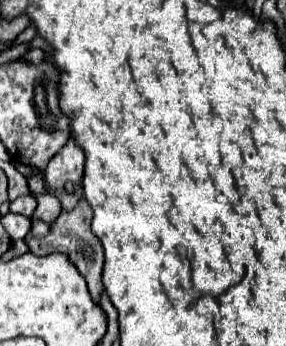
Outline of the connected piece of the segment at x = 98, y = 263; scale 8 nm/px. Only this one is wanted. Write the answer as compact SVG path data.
M85 198L79 200L79 204L71 210L71 212L61 212L53 222L51 222L51 230L47 236L43 238L35 238L31 234L25 236L25 242L29 246L29 252L37 254L37 256L47 256L51 252L61 252L67 254L67 258L75 264L75 268L81 272L81 276L87 280L89 286L89 294L95 300L95 304L99 306L99 296L103 292L103 282L101 282L101 272L103 272L103 246L99 242L99 238L91 232L91 218L93 218L93 210L87 204Z

